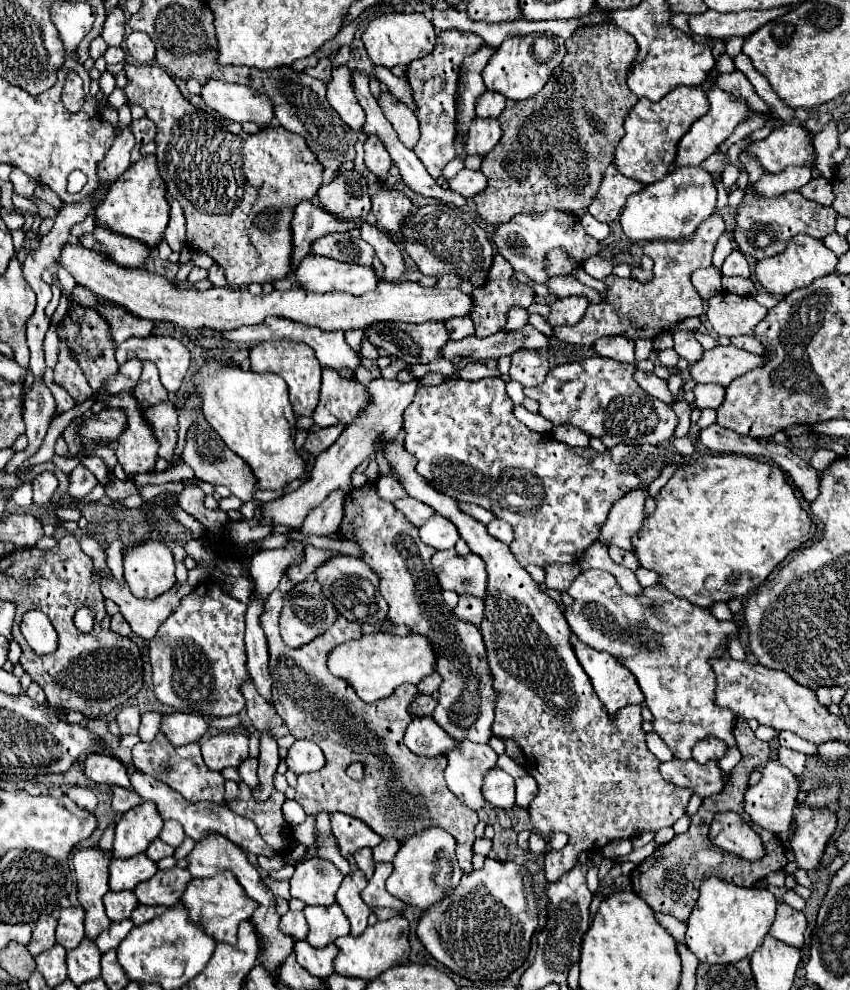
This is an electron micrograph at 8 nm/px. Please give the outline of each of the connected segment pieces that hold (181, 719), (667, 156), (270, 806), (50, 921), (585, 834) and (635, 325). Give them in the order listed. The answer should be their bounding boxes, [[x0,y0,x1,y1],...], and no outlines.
[[160,713,210,747],[614,86,710,185],[228,783,294,855],[28,915,56,955],[378,437,692,881],[554,213,724,345]]

